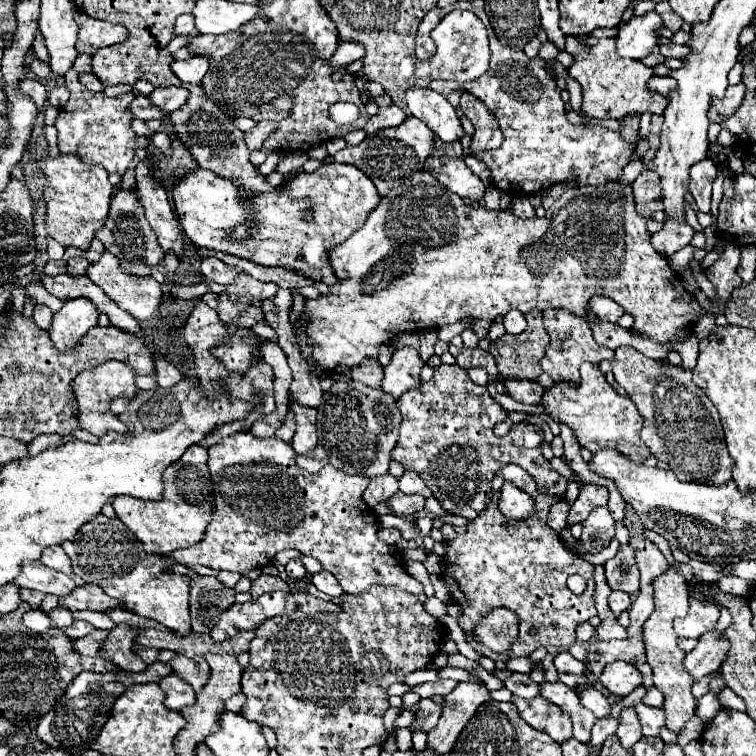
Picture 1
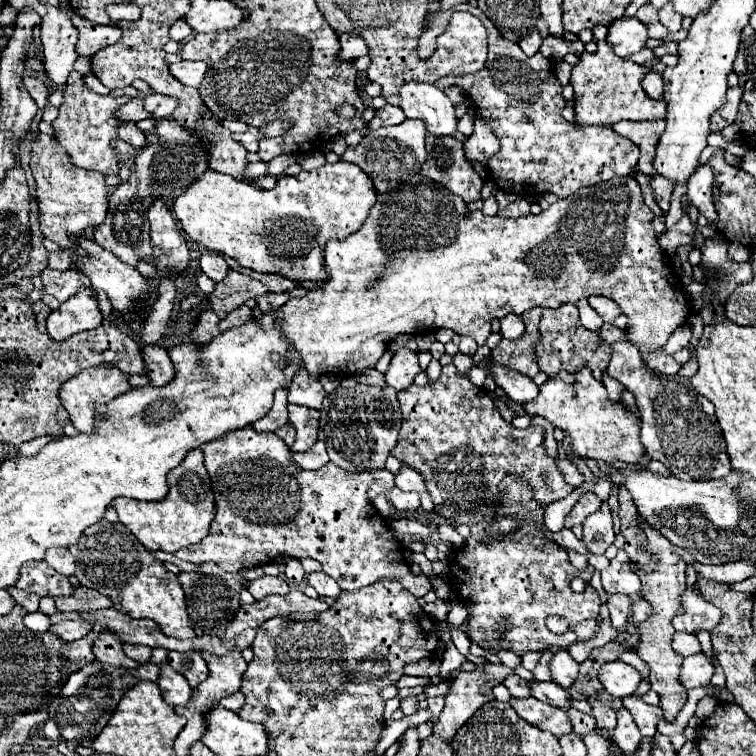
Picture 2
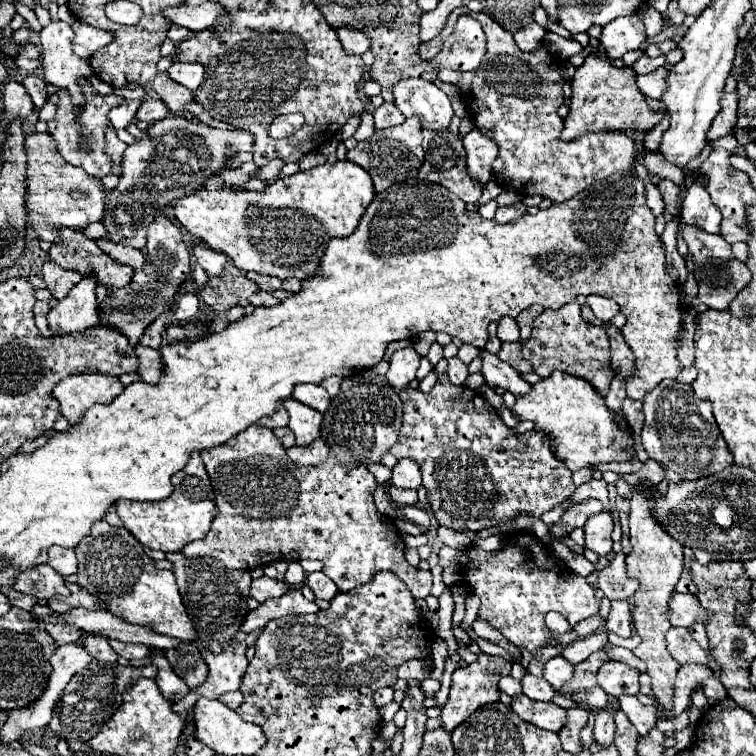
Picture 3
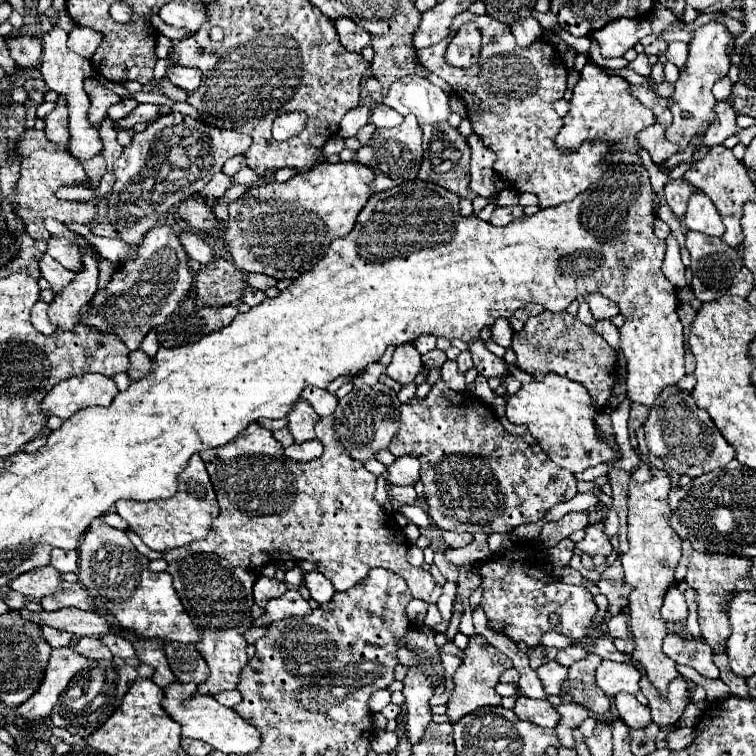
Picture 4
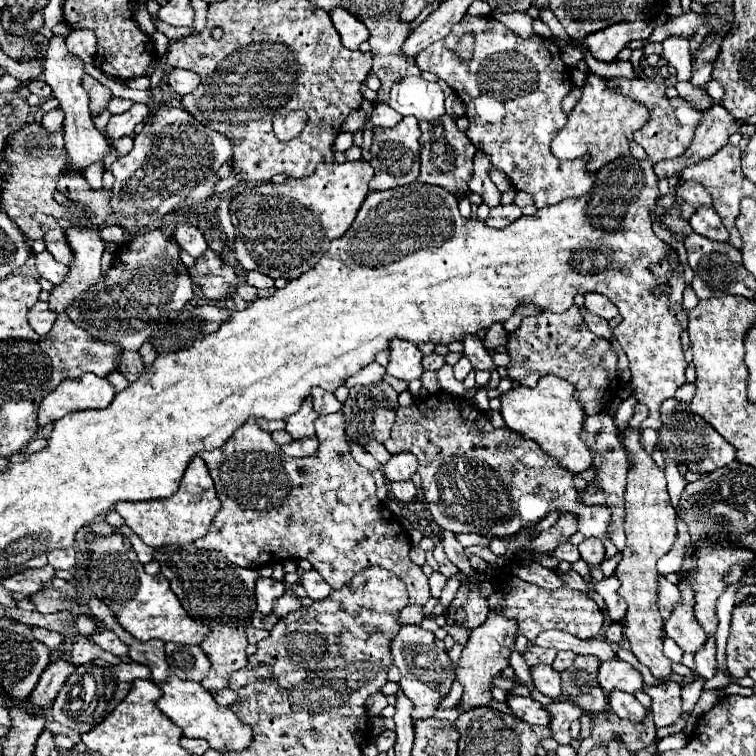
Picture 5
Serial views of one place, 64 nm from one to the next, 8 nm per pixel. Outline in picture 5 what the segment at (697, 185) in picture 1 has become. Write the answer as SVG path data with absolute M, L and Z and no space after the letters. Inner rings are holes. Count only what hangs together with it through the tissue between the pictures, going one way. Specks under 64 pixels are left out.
M712 206L696 208L696 212L690 216L688 222L696 234L702 234L718 242L728 242L728 230Z

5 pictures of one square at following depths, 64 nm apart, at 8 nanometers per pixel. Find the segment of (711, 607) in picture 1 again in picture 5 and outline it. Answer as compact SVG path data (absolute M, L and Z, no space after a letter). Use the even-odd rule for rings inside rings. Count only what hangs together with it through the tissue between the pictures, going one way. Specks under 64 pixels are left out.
M666 578L660 580L660 600L658 600L658 608L662 612L662 618L668 620L674 612L674 606L680 602L680 590L676 584L668 582Z

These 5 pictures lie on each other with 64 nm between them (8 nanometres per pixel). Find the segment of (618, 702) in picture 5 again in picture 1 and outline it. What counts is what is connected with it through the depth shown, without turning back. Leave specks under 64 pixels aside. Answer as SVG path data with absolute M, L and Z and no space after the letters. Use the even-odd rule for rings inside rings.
M638 704L634 706L634 710L638 712L640 716L640 722L642 722L642 734L648 738L656 738L660 734L660 730L664 728L664 722L666 722L666 714L658 708L650 708L646 704Z

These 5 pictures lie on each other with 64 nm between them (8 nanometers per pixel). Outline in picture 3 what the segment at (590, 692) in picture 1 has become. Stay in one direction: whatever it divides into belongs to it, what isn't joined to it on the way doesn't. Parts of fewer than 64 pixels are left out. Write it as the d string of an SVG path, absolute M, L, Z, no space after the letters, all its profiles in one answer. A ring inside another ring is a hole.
M596 708L594 710L594 738L600 744L612 744L614 740L614 714L610 708Z

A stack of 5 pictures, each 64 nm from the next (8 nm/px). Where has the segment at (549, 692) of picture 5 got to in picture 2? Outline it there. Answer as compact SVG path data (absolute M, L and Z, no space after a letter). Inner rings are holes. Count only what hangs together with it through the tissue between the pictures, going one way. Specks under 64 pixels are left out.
M558 650L554 654L554 658L550 660L550 672L552 672L552 680L558 682L564 688L570 688L578 676L580 664L566 652L566 650Z

